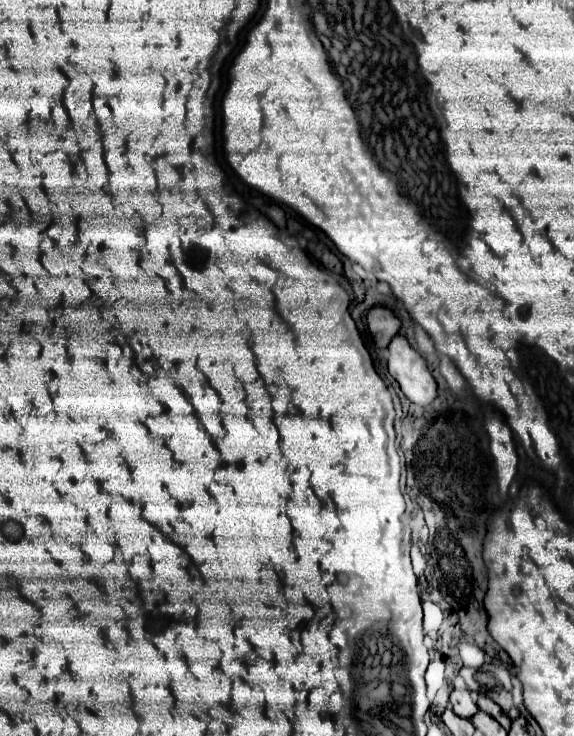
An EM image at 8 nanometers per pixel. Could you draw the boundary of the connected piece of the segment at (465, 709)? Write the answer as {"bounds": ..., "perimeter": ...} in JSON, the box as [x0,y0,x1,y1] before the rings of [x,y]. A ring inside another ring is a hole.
{"bounds":[450,689,478,719],"perimeter":[[[454,689],[452,695],[450,695],[450,703],[452,703],[454,713],[460,715],[460,717],[464,717],[464,719],[470,719],[478,711],[478,707],[472,701],[468,689]]]}

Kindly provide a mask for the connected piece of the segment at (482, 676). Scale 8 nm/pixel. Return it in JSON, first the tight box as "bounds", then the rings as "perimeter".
{"bounds":[460,667,520,719],"perimeter":[[[464,667],[460,671],[470,687],[470,691],[476,691],[484,697],[490,697],[492,701],[496,701],[504,713],[510,719],[516,719],[520,713],[512,703],[512,681],[510,681],[510,673],[504,667],[490,667],[490,669],[468,669]]]}

